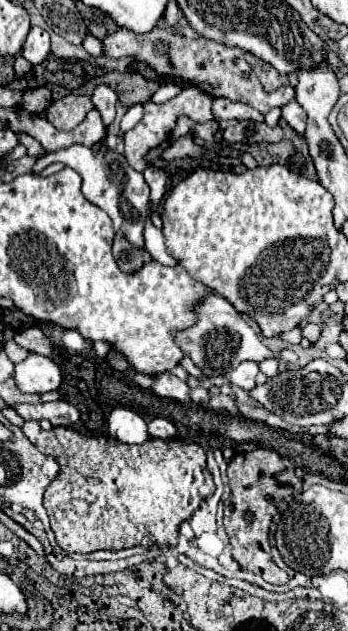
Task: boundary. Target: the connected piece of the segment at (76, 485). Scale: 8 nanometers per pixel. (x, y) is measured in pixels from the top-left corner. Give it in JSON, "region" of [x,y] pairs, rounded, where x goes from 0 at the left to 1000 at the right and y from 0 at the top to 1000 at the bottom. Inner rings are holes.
{"region":[[[95,666],[66,672],[66,688],[175,739],[175,748],[129,777],[124,802],[141,815],[164,862],[193,875],[256,878],[273,872],[353,872],[376,865],[503,865],[514,830],[543,824],[578,792],[618,780],[612,758],[589,735],[589,713],[572,704],[445,694],[411,704],[353,704],[319,691],[239,691],[204,678],[124,681],[112,669]]]}

